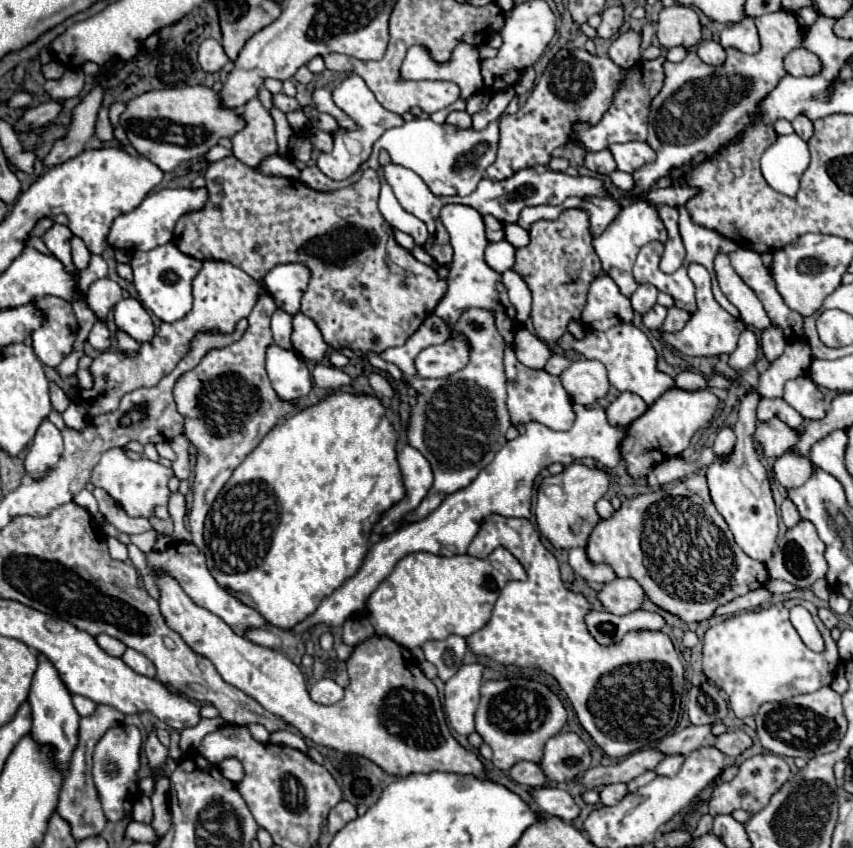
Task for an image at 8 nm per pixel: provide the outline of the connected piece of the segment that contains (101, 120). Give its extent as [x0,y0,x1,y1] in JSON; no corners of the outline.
[96,107,112,143]

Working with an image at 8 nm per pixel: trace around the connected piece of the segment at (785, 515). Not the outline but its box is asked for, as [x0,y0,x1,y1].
[780,499,800,529]

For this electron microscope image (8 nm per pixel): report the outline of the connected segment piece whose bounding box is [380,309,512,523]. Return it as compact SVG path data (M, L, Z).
M466 311L466 315L462 315L458 321L458 327L470 343L470 363L446 379L422 379L414 367L414 361L422 349L438 345L450 335L446 323L442 323L442 319L438 319L434 313L426 317L422 327L402 347L392 347L380 353L384 361L400 367L404 381L418 393L418 405L414 407L408 423L408 443L430 461L434 471L432 489L404 523L424 519L442 503L446 495L468 487L478 477L482 467L486 467L486 463L490 463L490 459L494 459L494 455L506 443L504 433L512 425L510 415L506 415L506 377L502 363L504 343L494 327L494 317L490 311Z

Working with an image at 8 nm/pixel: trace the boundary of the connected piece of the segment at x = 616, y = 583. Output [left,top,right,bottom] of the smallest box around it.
[596,577,644,615]

